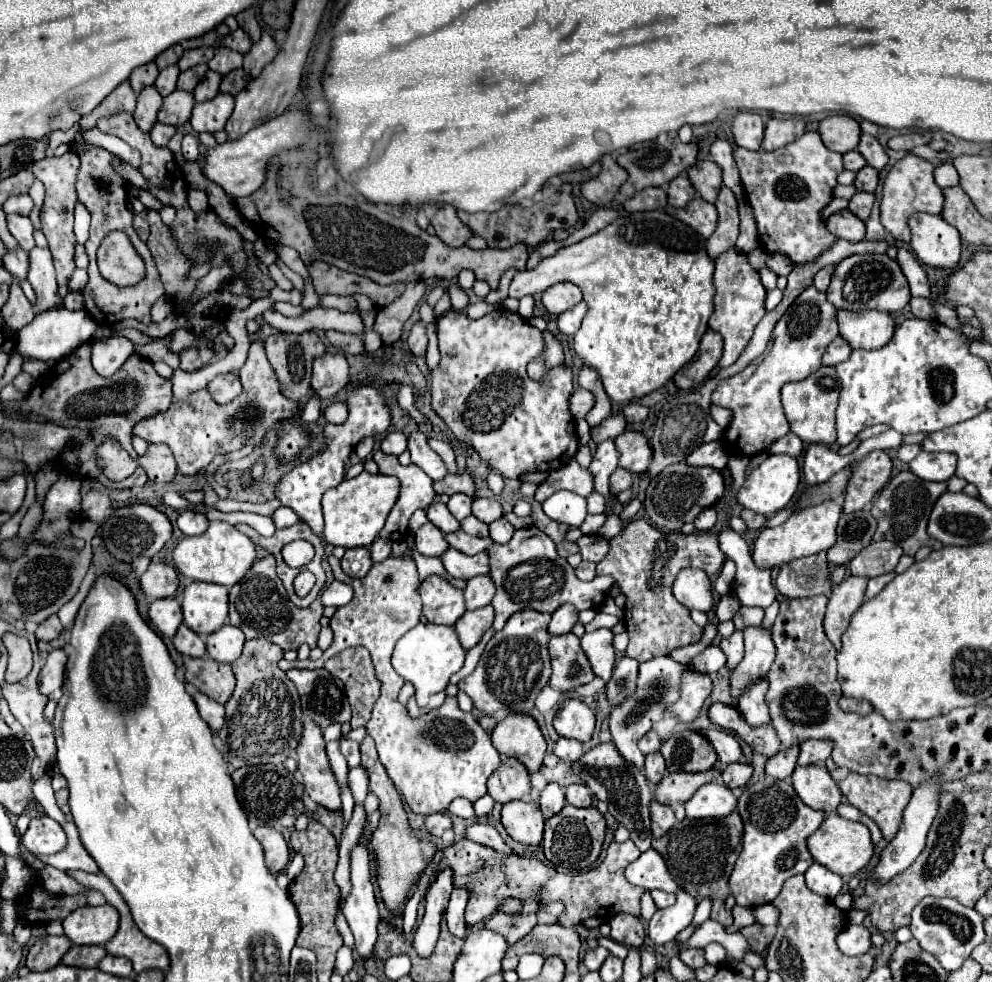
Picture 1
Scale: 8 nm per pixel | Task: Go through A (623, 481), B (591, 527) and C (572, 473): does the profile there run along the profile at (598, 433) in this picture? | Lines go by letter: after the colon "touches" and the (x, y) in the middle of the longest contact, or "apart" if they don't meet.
A: apart
B: apart
C: apart

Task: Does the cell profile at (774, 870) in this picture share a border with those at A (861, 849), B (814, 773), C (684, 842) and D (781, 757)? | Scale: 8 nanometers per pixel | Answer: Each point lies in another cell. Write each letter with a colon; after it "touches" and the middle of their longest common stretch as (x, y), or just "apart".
A: touches (806, 840)
B: touches (802, 800)
C: touches (739, 853)
D: touches (777, 779)

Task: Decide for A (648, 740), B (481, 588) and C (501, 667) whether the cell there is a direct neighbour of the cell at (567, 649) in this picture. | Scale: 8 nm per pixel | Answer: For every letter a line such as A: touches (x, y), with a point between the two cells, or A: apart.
A: apart
B: apart
C: touches (549, 658)

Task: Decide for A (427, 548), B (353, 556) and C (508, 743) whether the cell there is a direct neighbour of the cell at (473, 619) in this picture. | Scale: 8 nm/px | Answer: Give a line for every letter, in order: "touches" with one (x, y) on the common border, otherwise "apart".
A: apart
B: apart
C: apart

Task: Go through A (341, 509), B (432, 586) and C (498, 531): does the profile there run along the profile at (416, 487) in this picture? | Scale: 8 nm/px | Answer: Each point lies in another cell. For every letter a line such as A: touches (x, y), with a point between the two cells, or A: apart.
A: touches (395, 501)
B: apart
C: apart

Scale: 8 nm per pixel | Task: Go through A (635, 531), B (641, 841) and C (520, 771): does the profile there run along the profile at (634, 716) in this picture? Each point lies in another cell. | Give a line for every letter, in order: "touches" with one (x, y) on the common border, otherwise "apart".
A: touches (653, 658)
B: touches (623, 756)
C: apart

